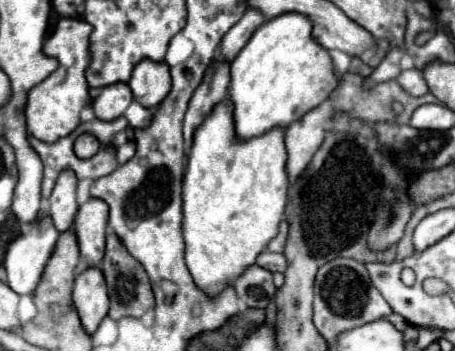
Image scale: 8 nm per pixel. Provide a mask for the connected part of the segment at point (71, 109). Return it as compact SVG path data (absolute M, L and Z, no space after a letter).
M62 17L56 25L56 31L46 39L44 53L58 59L58 69L50 73L42 83L38 83L28 93L26 103L26 123L28 133L38 137L40 141L54 143L56 139L70 135L80 123L80 111L88 105L88 83L86 83L86 67L90 63L88 39L92 33L92 25L84 19L68 19Z

